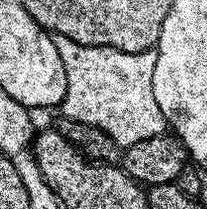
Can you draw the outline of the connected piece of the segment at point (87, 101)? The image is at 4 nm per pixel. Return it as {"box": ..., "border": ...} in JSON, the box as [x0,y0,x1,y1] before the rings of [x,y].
{"box":[52,33,167,148],"border":[[[53,33],[52,41],[66,69],[67,88],[60,107],[65,119],[105,130],[121,148],[167,131],[165,115],[154,99],[154,69],[158,62],[155,48],[131,53],[116,47],[87,47],[58,33]]]}

